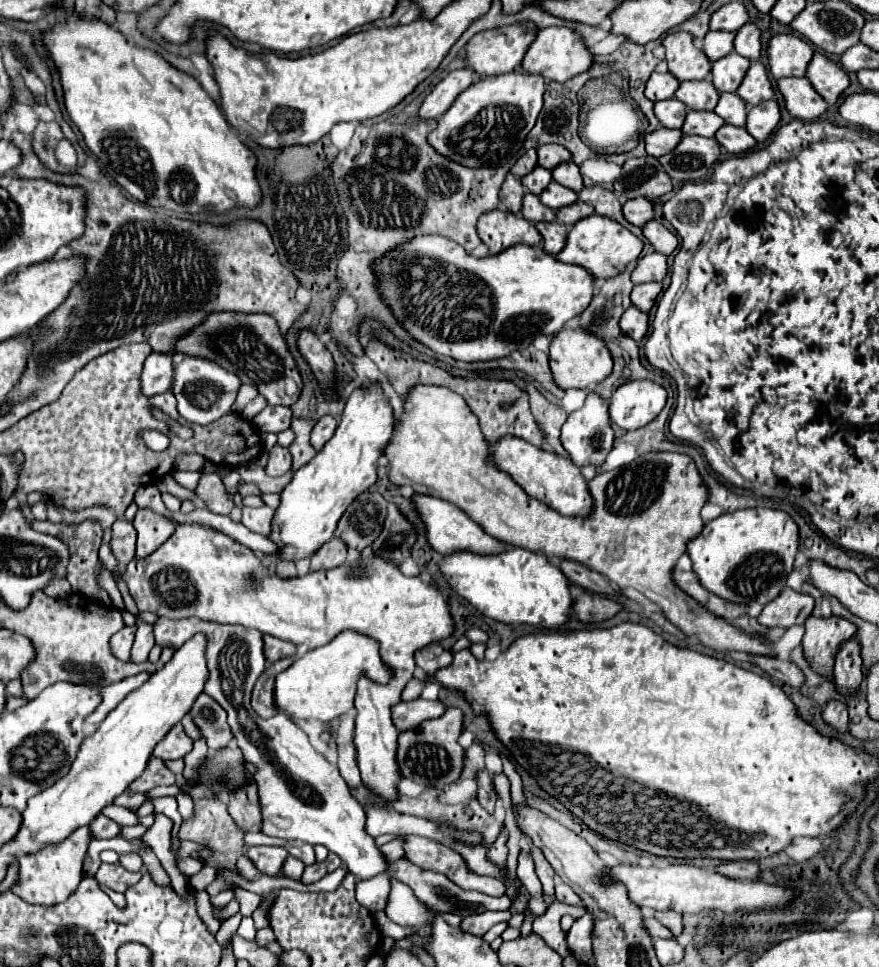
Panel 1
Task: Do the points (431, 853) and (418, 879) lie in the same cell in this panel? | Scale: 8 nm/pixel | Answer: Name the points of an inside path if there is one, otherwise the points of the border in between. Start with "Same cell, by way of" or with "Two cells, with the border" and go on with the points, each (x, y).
Two cells, with the border (405, 856), (406, 859), (409, 859), (423, 870), (443, 874), (453, 884), (462, 888), (462, 891), (477, 891), (487, 896), (499, 897)

